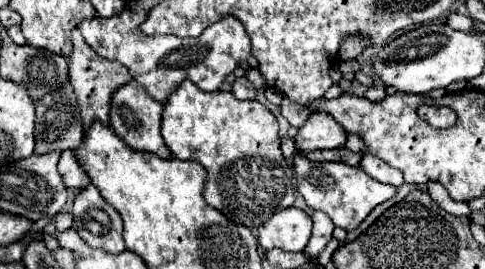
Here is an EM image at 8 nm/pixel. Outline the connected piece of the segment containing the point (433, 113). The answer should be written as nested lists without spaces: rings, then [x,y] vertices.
[[[420,105],[418,107],[418,115],[431,125],[438,129],[446,129],[452,127],[456,123],[456,115],[454,109],[448,107],[436,107],[436,105]]]

